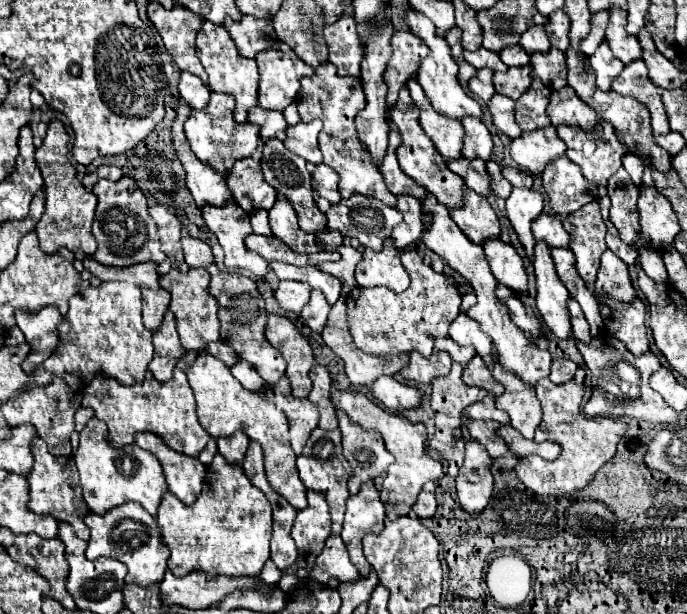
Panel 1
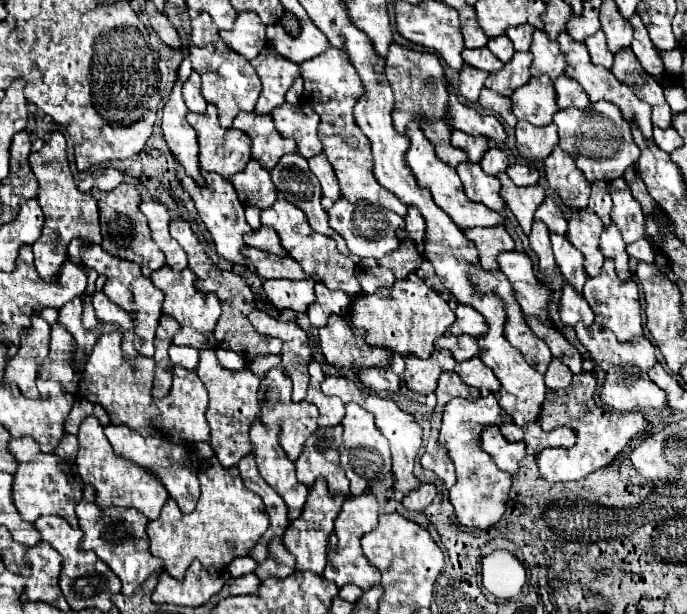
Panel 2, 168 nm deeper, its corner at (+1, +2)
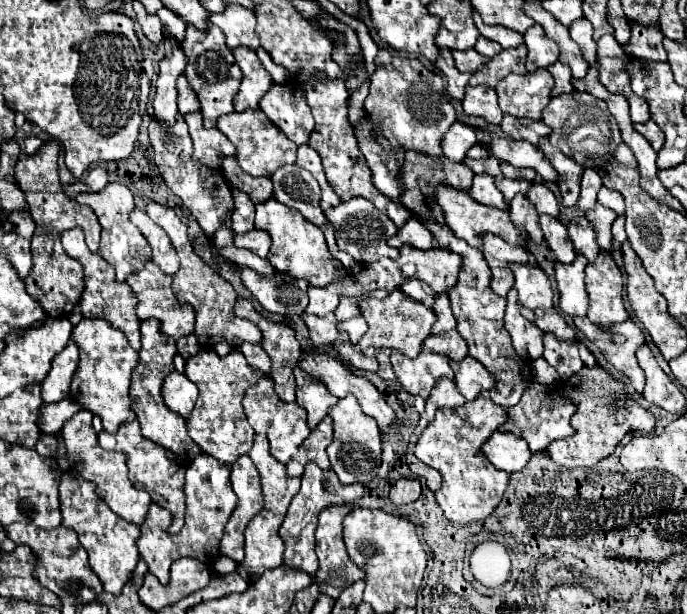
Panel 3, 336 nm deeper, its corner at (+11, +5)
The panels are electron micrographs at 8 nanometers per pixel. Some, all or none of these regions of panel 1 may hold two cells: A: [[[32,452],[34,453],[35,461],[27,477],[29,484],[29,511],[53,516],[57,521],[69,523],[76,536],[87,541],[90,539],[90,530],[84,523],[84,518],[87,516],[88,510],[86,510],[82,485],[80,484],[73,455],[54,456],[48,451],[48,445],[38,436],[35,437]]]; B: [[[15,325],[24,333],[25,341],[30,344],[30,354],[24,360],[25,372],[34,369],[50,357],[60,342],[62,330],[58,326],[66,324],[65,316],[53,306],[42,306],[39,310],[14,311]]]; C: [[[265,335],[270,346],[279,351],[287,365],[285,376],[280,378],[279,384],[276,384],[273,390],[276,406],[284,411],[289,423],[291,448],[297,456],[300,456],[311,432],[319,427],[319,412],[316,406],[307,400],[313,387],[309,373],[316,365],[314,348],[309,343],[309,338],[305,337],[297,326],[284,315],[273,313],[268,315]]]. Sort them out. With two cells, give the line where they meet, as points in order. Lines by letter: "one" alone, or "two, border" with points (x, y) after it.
A: one
B: one
C: two, border (285, 376), (289, 379), (291, 392), (298, 398), (304, 397), (306, 399)

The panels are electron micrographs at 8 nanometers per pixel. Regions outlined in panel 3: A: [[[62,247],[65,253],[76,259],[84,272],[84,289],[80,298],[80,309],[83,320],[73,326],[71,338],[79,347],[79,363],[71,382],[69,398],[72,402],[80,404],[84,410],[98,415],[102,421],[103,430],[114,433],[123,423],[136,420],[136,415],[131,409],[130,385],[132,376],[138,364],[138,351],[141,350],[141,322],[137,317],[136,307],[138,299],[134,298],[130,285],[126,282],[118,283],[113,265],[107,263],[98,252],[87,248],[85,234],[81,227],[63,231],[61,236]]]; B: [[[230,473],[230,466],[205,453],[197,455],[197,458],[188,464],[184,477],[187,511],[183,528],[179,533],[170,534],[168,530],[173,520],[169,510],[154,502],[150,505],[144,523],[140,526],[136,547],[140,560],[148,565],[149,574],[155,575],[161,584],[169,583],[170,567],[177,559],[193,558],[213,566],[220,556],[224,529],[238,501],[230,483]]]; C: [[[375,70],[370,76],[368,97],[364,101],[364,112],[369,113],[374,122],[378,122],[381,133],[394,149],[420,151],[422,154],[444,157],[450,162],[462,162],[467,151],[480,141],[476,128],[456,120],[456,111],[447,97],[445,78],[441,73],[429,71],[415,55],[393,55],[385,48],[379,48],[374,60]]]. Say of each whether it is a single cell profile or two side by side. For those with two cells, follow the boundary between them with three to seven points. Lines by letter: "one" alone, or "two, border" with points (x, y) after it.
A: two, border (84, 318), (104, 318), (112, 326), (119, 329), (126, 341), (137, 351)
B: one
C: two, border (456, 120), (442, 136), (440, 144), (443, 156)

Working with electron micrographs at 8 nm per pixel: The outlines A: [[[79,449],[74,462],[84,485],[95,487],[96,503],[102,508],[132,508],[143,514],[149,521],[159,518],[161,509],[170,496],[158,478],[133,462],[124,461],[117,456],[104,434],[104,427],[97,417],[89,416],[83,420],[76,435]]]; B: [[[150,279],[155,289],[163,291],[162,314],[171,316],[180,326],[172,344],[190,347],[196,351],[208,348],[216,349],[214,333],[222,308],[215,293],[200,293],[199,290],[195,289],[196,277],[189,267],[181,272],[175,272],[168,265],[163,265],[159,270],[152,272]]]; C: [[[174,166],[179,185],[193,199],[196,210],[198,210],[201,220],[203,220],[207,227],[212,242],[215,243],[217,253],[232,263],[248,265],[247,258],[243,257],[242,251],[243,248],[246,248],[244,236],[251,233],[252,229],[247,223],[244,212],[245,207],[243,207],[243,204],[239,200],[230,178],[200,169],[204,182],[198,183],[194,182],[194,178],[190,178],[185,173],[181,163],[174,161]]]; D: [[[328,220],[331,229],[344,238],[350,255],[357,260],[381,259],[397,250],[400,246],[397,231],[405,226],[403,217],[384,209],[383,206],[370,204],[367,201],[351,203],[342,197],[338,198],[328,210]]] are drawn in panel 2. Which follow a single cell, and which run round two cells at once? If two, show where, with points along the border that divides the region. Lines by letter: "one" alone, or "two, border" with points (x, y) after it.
A: one
B: one
C: one
D: one

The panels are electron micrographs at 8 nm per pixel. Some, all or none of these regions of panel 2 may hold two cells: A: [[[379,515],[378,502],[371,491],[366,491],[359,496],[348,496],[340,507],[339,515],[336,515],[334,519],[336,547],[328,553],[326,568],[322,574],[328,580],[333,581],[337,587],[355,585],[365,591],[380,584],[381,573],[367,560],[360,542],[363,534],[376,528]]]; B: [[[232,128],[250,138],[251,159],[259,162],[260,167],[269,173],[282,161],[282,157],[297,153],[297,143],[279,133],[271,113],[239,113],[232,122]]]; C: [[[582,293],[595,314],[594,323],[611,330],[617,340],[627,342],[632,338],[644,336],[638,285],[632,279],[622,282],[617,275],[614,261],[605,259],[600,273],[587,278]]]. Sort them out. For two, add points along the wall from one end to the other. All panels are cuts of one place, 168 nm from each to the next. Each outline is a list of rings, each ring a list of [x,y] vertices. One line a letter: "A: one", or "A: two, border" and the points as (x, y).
A: one
B: one
C: one

